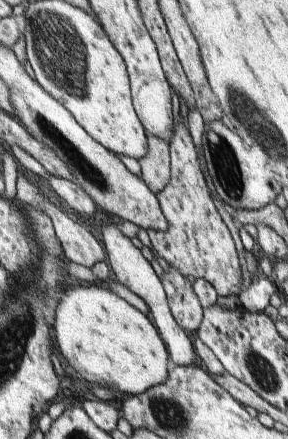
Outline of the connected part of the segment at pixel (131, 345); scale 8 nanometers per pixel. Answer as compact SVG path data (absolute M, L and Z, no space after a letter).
M99 283L76 285L76 287L64 286L60 295L57 319L53 328L55 344L66 363L75 369L88 385L100 385L134 396L166 381L166 375L169 375L168 361L171 361L169 351L166 351L160 339L161 335L158 335L158 331L144 313L140 313L136 307L132 307L116 293L112 293L106 285Z

